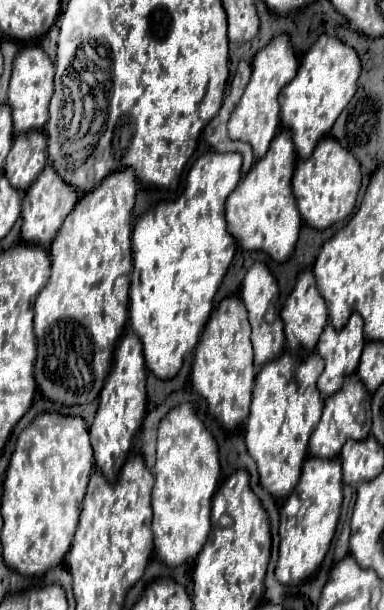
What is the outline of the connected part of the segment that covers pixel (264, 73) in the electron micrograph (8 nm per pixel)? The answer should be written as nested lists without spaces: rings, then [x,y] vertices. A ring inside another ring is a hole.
[[[280,34],[272,38],[256,56],[252,62],[252,76],[246,84],[240,102],[232,110],[232,116],[228,120],[228,132],[234,140],[250,142],[254,148],[254,156],[262,158],[266,154],[270,140],[276,136],[276,130],[280,126],[280,106],[278,106],[278,92],[284,84],[288,84],[298,70],[298,58],[294,52],[294,46],[288,38],[288,34]]]

